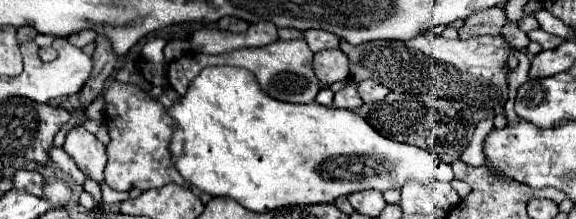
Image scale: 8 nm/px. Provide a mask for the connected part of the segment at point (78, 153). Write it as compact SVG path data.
M76 125L66 133L62 149L76 161L76 165L84 171L84 175L92 177L98 183L104 181L106 147L82 125Z

